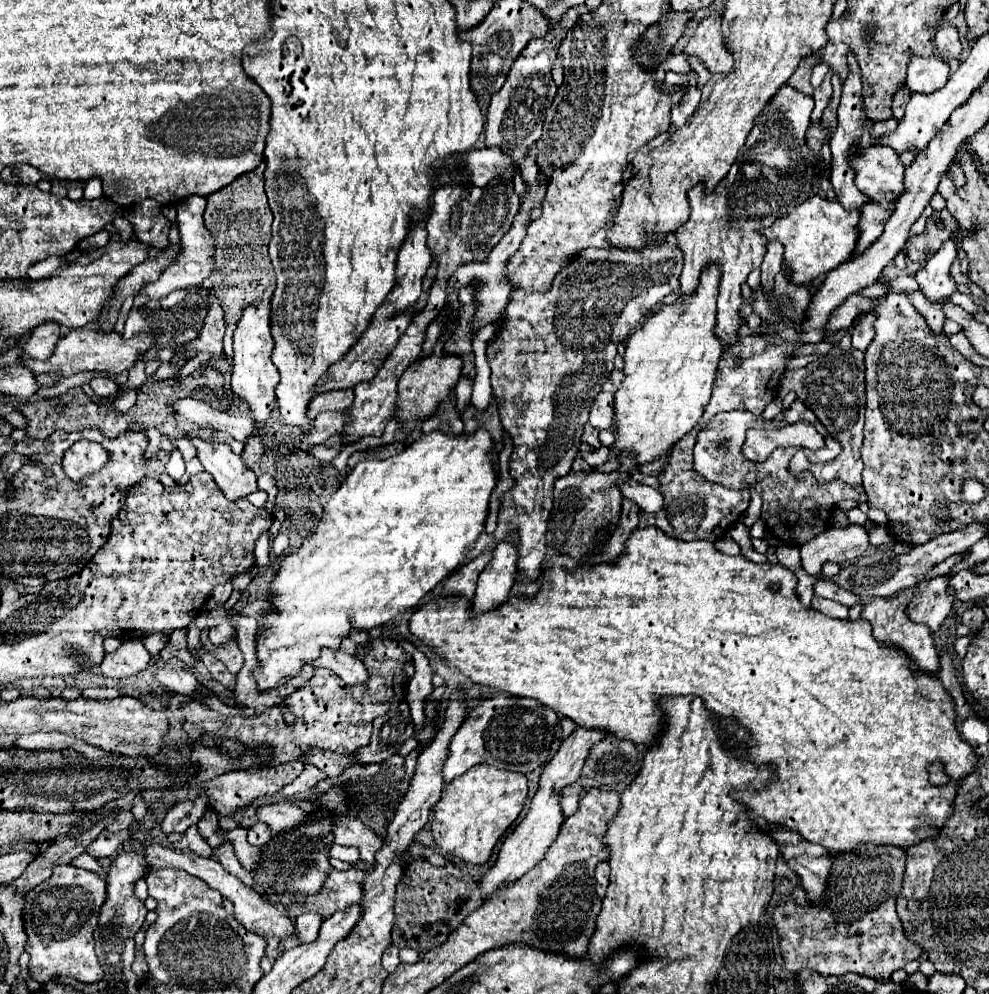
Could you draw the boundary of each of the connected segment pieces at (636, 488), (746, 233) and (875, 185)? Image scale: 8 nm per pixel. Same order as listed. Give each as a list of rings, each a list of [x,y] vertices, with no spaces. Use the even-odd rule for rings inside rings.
[[[634,480],[620,484],[620,492],[622,492],[624,498],[630,498],[636,504],[640,504],[640,510],[650,512],[650,514],[660,512],[660,508],[664,506],[664,496],[658,490],[644,486],[644,484],[638,484]]]
[[[784,84],[754,120],[754,128],[726,178],[720,180],[710,194],[704,190],[702,182],[688,190],[690,218],[674,232],[676,244],[684,254],[680,290],[690,294],[698,286],[698,276],[706,264],[718,262],[722,266],[716,332],[724,346],[732,346],[738,340],[738,312],[744,302],[740,286],[746,276],[762,264],[766,252],[768,240],[759,234],[760,228],[774,224],[780,216],[800,204],[800,200],[806,200],[812,194],[816,162],[806,144],[812,108],[812,96]]]
[[[856,144],[850,164],[856,172],[856,186],[870,200],[880,202],[884,208],[890,200],[898,198],[904,190],[904,164],[898,154],[888,146],[860,146]]]

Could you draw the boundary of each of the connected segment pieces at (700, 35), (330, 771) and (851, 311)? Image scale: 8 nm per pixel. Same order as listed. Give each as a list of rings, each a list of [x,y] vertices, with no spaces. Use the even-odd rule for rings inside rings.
[[[712,10],[708,16],[704,16],[700,20],[700,24],[698,24],[694,36],[688,40],[684,52],[700,56],[702,62],[712,72],[728,74],[734,68],[734,54],[724,40],[720,12]]]
[[[310,748],[308,752],[304,752],[300,756],[302,762],[310,762],[314,766],[318,766],[320,770],[324,770],[328,774],[328,778],[336,780],[348,766],[356,764],[350,756],[344,756],[344,754],[336,754],[332,750],[324,750],[324,748]]]
[[[854,294],[844,304],[840,304],[840,308],[836,308],[834,316],[830,316],[826,332],[830,334],[830,332],[836,332],[836,330],[848,330],[858,316],[874,312],[876,310],[876,302],[878,302],[876,298]]]

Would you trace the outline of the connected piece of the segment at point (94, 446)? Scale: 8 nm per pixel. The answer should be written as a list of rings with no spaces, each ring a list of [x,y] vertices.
[[[76,442],[62,460],[62,470],[64,474],[74,480],[80,482],[84,476],[98,472],[100,468],[104,468],[104,464],[110,460],[108,452],[102,448],[102,444],[98,442]]]

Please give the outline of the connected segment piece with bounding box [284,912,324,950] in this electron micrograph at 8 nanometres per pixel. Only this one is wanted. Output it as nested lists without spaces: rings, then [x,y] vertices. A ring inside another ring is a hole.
[[[312,912],[298,916],[296,918],[296,938],[284,940],[284,950],[298,946],[298,944],[304,944],[304,942],[314,942],[318,938],[322,920],[324,918],[320,914],[312,914]]]

